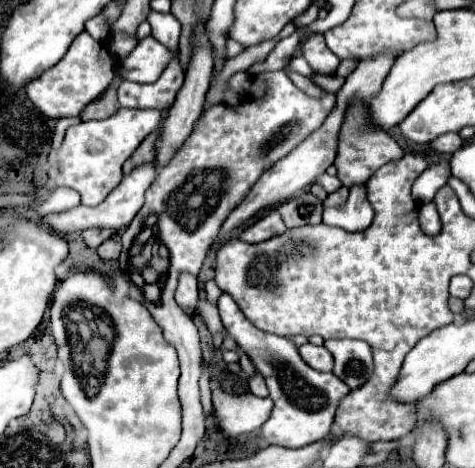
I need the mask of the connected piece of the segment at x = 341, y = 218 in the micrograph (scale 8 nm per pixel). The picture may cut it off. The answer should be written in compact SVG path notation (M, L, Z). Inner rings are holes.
M359 185L359 187L351 187L349 199L343 207L323 211L323 223L341 227L345 231L363 231L371 225L373 215L375 211L367 199L367 189L365 185Z

